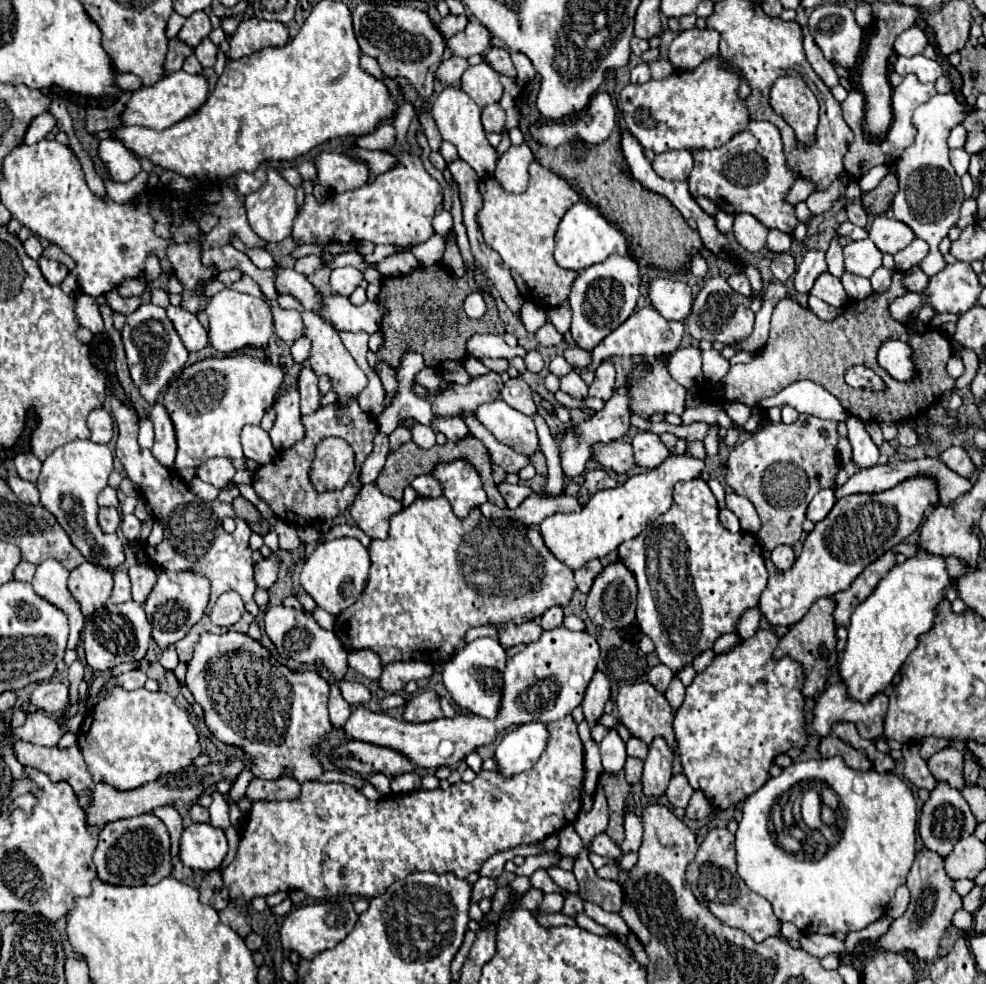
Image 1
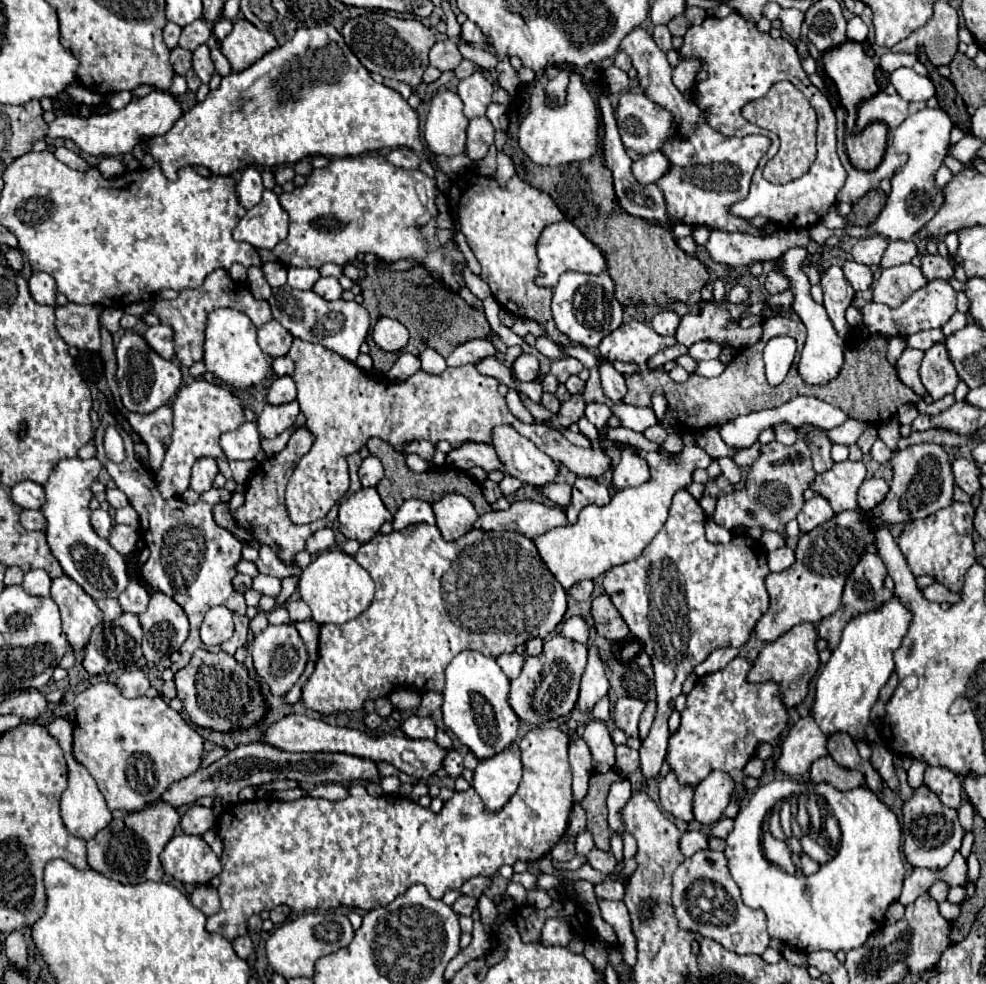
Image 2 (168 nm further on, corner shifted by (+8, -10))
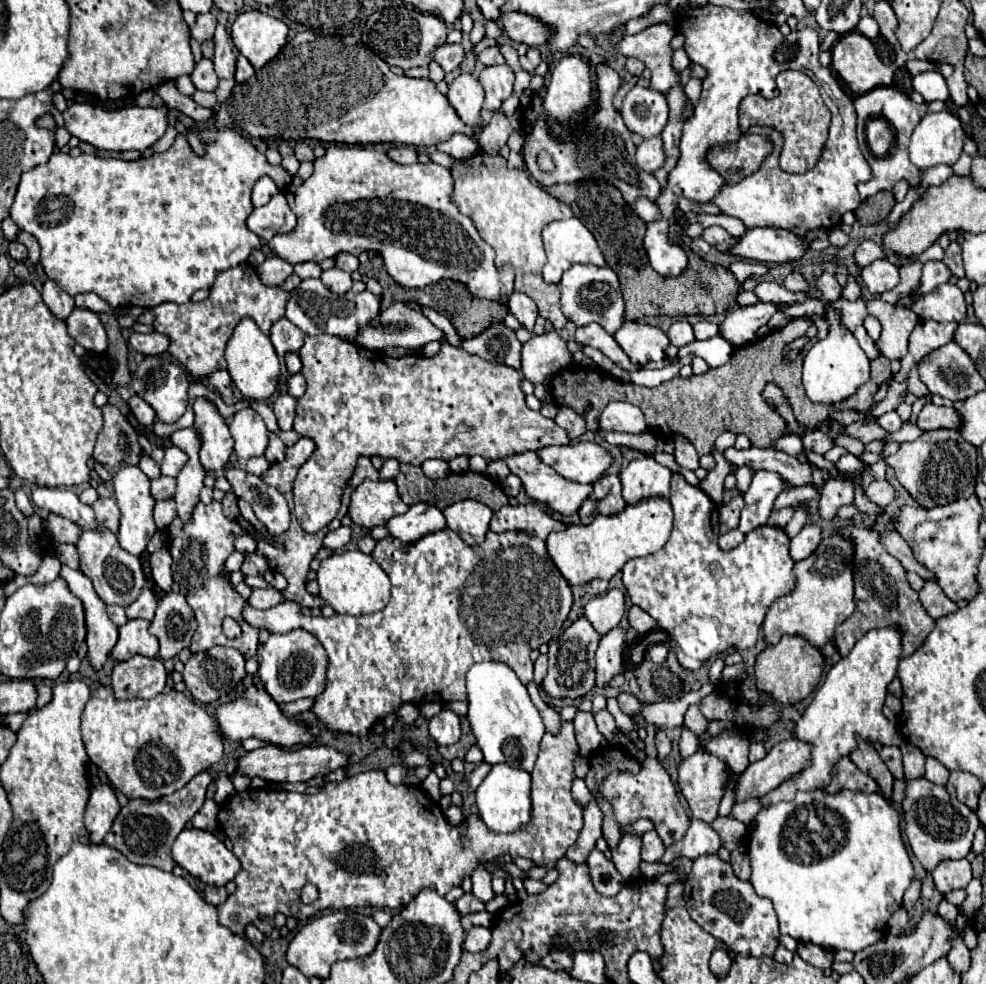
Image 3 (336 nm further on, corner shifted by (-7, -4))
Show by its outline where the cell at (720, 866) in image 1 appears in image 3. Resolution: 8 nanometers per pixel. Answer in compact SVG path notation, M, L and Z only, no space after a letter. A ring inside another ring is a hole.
M703 855L693 861L689 883L685 883L685 901L691 919L735 953L765 957L773 955L779 945L779 921L771 901L759 897L751 883L739 879L731 863L719 855Z

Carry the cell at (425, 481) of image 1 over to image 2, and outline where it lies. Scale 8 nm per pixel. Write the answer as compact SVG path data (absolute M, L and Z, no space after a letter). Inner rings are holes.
M408 499L404 501L404 505L398 509L398 513L392 519L392 529L400 531L406 529L410 525L418 525L418 523L428 523L434 525L434 513L430 503L426 501L418 501L418 499Z

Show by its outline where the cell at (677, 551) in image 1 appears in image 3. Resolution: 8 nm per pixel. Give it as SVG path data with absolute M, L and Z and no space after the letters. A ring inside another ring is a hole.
M673 475L673 481L671 481L671 505L673 505L673 513L675 513L675 521L673 521L673 533L669 537L669 541L665 543L663 549L659 549L657 553L653 555L647 555L647 557L637 557L637 559L631 559L625 563L623 567L623 585L631 597L631 601L635 605L639 605L643 611L647 611L655 621L657 621L657 627L663 629L667 635L669 635L669 643L677 655L677 661L683 669L687 671L697 671L701 669L707 661L713 661L715 655L727 651L727 649L737 649L737 651L743 651L743 649L749 649L757 643L757 637L759 637L759 629L763 625L763 619L765 619L765 613L769 611L771 603L787 593L791 593L791 589L795 587L795 575L793 575L793 561L789 557L789 537L785 535L783 529L779 527L771 527L771 525L761 525L757 529L753 529L751 533L747 533L747 539L737 545L735 549L731 551L723 551L719 545L717 545L717 539L719 539L719 517L717 517L717 505L697 487L689 485L683 477L679 475Z

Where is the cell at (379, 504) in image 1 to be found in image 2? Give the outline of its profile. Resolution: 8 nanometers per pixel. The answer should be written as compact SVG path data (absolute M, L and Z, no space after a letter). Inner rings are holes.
M374 487L352 493L344 503L340 503L338 511L338 527L344 537L360 543L370 541L378 533L380 525L390 519L392 513L384 507Z

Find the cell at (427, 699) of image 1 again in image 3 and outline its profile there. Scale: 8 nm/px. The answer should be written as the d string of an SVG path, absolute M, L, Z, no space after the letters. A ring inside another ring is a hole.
M443 709L441 713L437 713L435 717L429 719L429 735L435 739L437 745L455 743L459 739L459 735L461 735L459 717L453 711Z

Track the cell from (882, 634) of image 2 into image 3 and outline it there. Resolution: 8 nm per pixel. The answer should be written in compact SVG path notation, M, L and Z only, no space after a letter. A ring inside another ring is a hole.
M899 625L871 629L855 643L855 647L847 657L843 657L839 663L831 667L823 687L817 689L811 705L805 709L803 717L795 727L795 735L799 739L813 743L811 767L787 779L767 795L763 795L761 797L763 805L769 805L771 801L791 801L795 791L823 789L829 781L831 765L835 765L839 757L845 757L847 753L851 753L851 749L855 749L857 737L861 737L867 743L881 743L881 745L903 743L899 729L895 729L883 715L887 687L897 677L899 657L903 651L901 641L903 631L899 629Z

